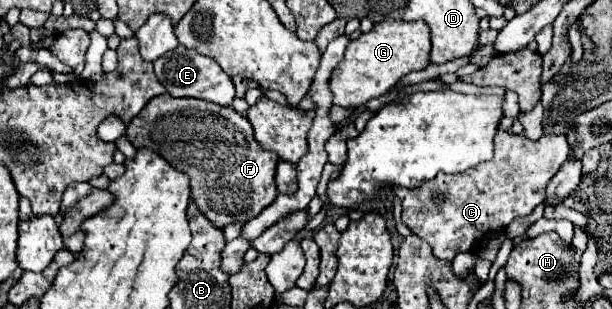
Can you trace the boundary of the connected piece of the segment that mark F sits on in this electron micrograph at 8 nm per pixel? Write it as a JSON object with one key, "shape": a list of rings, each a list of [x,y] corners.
{"shape":[[[165,93],[153,97],[153,101],[141,109],[125,135],[133,147],[149,147],[175,169],[189,175],[191,199],[217,229],[251,221],[277,197],[275,169],[279,157],[255,141],[251,123],[233,107],[189,97],[177,99]]]}

